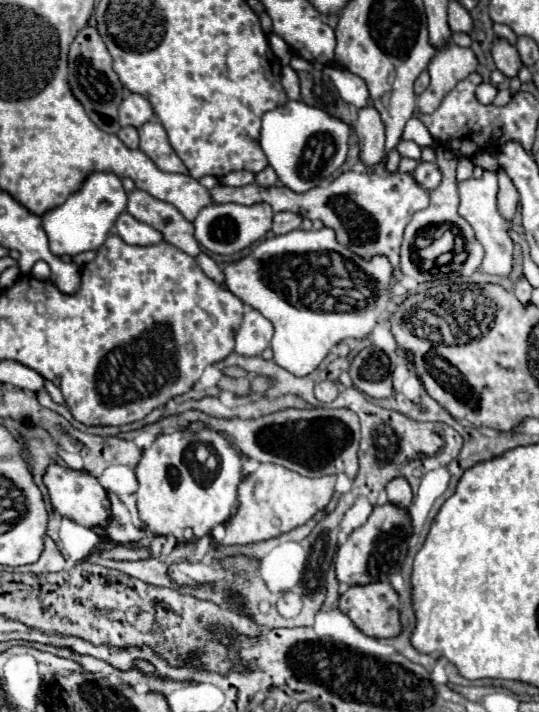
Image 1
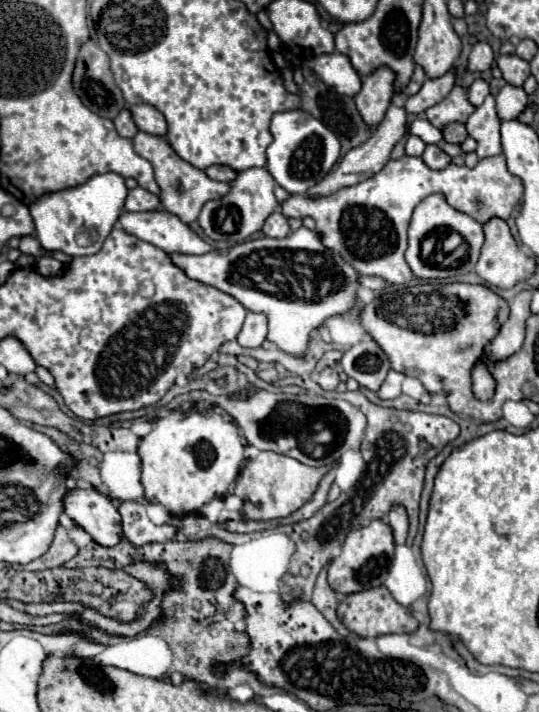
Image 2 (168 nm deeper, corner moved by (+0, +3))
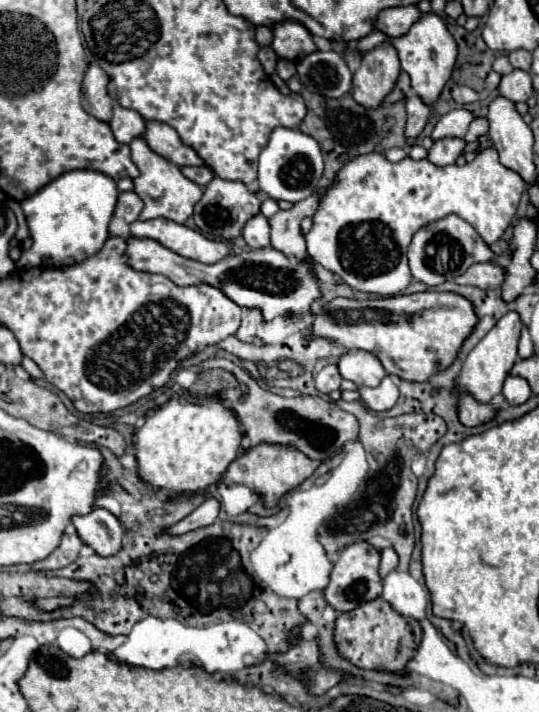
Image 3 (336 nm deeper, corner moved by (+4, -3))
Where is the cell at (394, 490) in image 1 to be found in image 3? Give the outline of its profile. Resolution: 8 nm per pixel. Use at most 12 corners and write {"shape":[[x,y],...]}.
{"shape":[[394,547],[382,551],[380,575],[388,575],[388,571],[396,569],[398,555]]}

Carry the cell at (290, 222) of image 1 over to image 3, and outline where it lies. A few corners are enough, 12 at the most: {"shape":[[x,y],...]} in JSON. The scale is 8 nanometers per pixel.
{"shape":[[264,215],[250,219],[242,237],[250,249],[270,245],[270,223]]}

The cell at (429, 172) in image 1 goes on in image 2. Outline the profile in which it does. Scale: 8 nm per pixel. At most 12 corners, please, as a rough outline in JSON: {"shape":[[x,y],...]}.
{"shape":[[426,145],[422,159],[430,169],[452,161],[438,145]]}

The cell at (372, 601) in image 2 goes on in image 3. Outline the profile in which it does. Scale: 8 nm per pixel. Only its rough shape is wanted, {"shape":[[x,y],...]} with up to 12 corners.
{"shape":[[376,597],[336,619],[356,667],[404,673],[416,619]]}

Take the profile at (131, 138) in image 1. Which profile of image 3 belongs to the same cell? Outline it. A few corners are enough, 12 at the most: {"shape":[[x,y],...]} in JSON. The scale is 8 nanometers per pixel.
{"shape":[[116,105],[110,119],[118,143],[144,133],[140,113]]}

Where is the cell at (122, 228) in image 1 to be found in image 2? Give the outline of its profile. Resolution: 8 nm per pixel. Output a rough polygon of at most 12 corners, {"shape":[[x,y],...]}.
{"shape":[[168,211],[122,213],[120,225],[166,253],[212,251]]}

